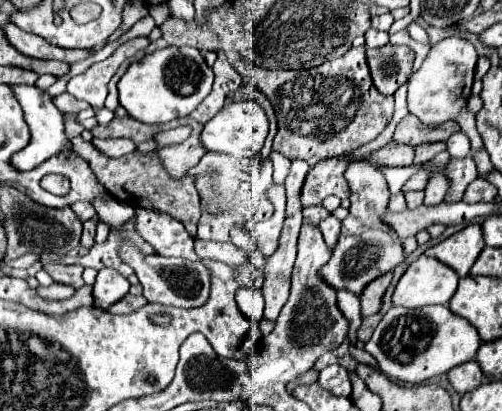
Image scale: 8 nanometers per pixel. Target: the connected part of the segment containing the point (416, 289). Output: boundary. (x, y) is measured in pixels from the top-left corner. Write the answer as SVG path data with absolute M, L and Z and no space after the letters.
M420 255L400 277L392 305L418 309L426 305L446 305L458 287L458 275L438 259Z

